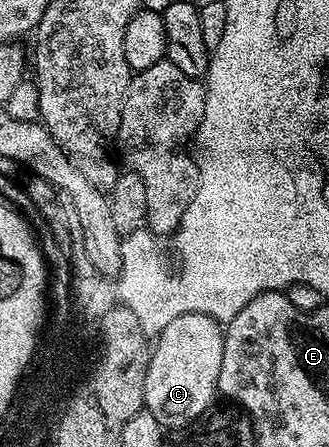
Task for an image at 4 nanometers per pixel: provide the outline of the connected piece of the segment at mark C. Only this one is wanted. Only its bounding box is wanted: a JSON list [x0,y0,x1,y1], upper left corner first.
[144,313,225,428]

